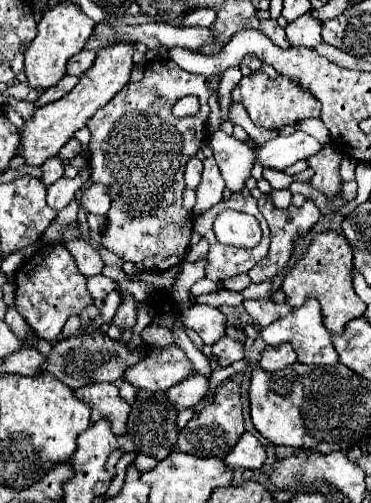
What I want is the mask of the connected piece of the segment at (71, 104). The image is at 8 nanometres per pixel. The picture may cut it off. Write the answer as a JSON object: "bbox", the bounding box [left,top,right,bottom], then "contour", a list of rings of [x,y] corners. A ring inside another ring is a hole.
{"bbox":[18,44,134,166],"contour":[[[112,44],[98,52],[98,58],[90,70],[86,70],[80,76],[80,82],[72,92],[68,92],[62,100],[56,100],[52,104],[40,106],[34,110],[32,118],[24,122],[24,128],[20,130],[20,146],[18,152],[24,156],[26,166],[42,166],[48,158],[56,156],[60,148],[72,138],[72,134],[86,126],[86,122],[104,106],[110,102],[110,98],[120,92],[128,80],[132,70],[132,54],[134,44]]]}

